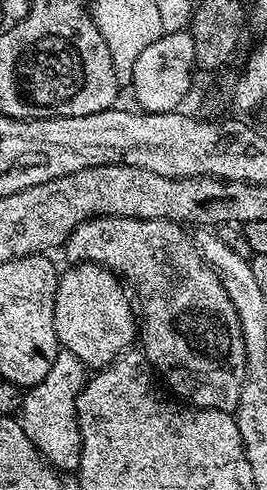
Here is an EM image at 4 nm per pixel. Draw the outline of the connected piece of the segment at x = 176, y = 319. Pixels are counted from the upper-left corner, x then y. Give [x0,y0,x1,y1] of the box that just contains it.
[63,217,246,412]

